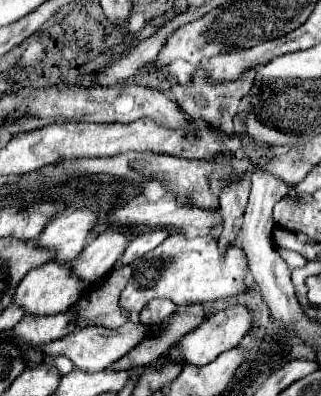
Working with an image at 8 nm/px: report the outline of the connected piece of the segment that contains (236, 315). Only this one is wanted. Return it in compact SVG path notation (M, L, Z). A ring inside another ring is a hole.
M235 304L235 306L225 308L225 310L219 310L219 312L215 312L207 322L203 322L197 330L185 334L185 336L181 338L183 342L179 342L179 348L177 348L177 350L171 350L171 358L183 356L185 364L203 366L203 364L207 364L207 362L213 362L221 352L239 346L239 342L243 340L243 336L247 336L247 334L251 332L251 326L255 326L255 318L253 318L249 306L245 306L245 304Z

